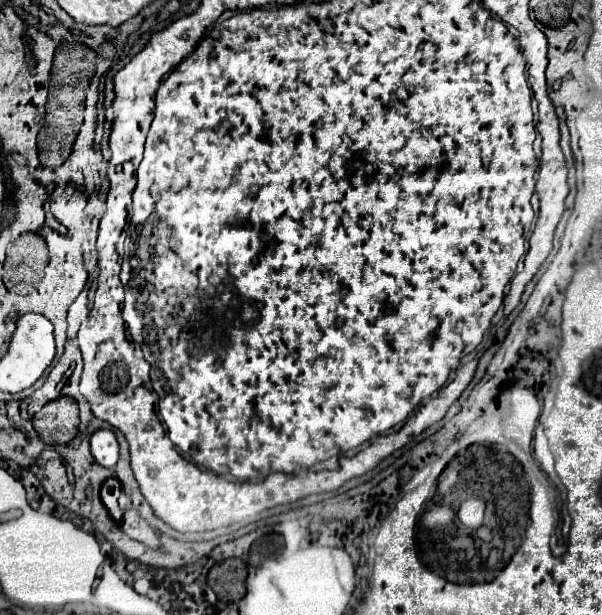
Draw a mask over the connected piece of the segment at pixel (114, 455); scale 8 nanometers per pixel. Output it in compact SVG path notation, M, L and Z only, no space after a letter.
M97 430L91 436L91 454L101 466L113 468L119 460L119 444L115 434L111 430Z

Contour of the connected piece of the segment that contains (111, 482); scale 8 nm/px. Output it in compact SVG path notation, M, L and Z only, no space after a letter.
M109 478L109 480L103 484L103 488L101 488L101 500L103 500L103 504L107 506L109 514L115 518L115 522L119 522L121 516L123 516L123 510L121 510L119 502L117 502L119 494L121 494L121 484L119 484L117 478Z

